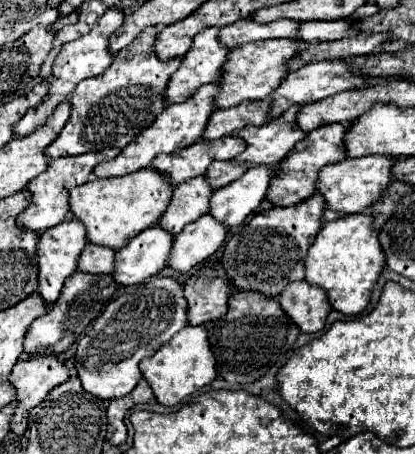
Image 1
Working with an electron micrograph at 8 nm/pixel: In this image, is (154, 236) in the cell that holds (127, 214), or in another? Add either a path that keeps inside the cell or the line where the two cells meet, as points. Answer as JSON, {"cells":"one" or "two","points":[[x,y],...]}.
{"cells":"two","points":[[115,252],[125,247],[136,235],[142,234],[142,231],[145,231],[148,227],[155,226]]}

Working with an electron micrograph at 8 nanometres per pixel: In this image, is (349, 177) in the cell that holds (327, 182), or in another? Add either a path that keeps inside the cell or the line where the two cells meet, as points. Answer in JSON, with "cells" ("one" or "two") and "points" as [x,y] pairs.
{"cells":"one","points":[[333,179]]}

